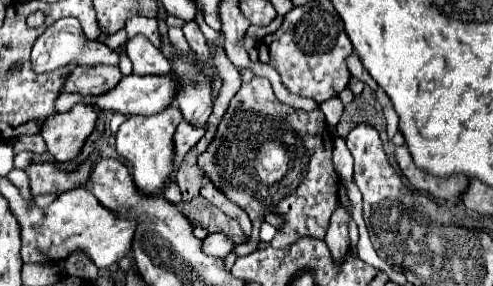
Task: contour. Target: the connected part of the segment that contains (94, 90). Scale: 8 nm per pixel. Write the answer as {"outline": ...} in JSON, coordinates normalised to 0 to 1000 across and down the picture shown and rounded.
{"outline":[[[195,227],[195,234],[154,234],[130,283],[126,325],[162,325],[166,339],[211,332],[231,311],[247,276],[239,234]]]}

